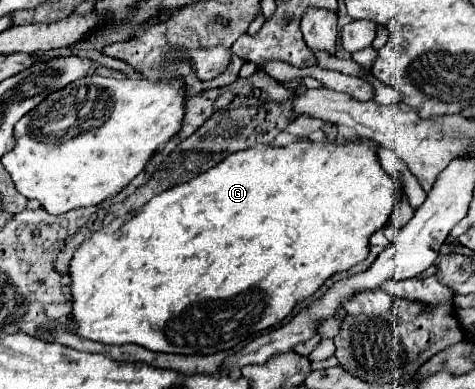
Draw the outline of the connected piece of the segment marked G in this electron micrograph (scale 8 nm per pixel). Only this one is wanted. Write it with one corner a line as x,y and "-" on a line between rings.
327,139
317,141
317,143
295,141
287,147
255,145
251,149
231,153
227,159
223,159
209,171
193,177
189,183
163,191
161,195
153,197
149,203
145,203
141,209
133,211
131,215
113,219
107,227
93,233
87,241
81,243
81,247
73,253
73,259
69,265
71,319
75,323
75,327
71,327
69,331
85,339
101,341
109,345
135,343
157,353
211,355
217,351
227,351
235,347
237,343
253,337
255,333
269,329
273,325
279,325
293,311
295,303
311,297
331,275
339,271
347,271
359,261
363,261
369,253
369,237
377,229
387,225
399,191
401,187
395,183
395,179
379,167
379,161
375,155
375,143
367,139
347,143
347,145
339,145

